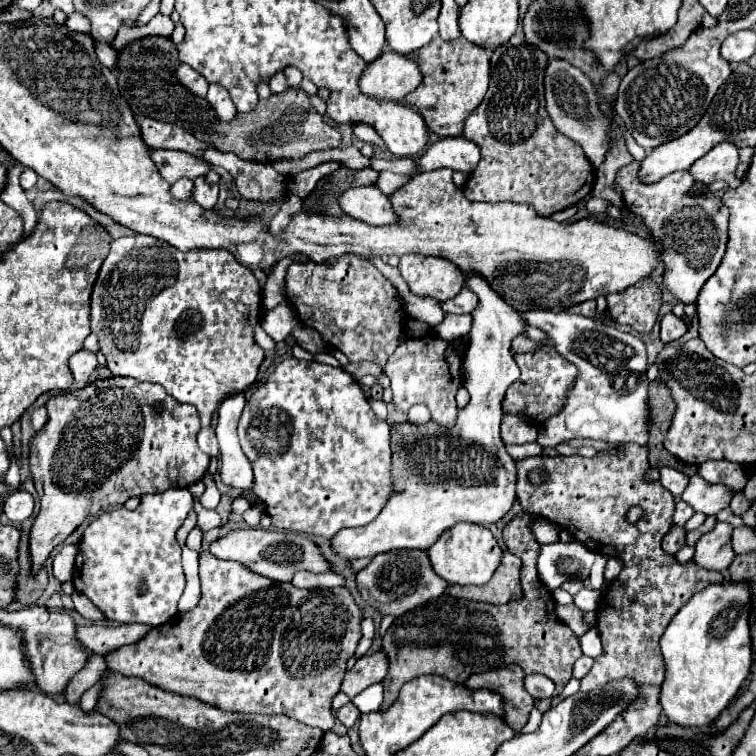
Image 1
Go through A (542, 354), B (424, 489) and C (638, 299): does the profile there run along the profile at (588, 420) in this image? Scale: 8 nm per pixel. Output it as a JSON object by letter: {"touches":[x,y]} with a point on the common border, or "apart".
{"A":{"touches":[572,384]},"B":{"touches":[521,317]},"C":{"touches":[617,325]}}

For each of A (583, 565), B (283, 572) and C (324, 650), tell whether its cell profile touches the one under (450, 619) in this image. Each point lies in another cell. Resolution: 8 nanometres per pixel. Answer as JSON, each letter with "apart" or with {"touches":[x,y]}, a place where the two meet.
{"A":{"touches":[537,573]},"B":"apart","C":"apart"}

